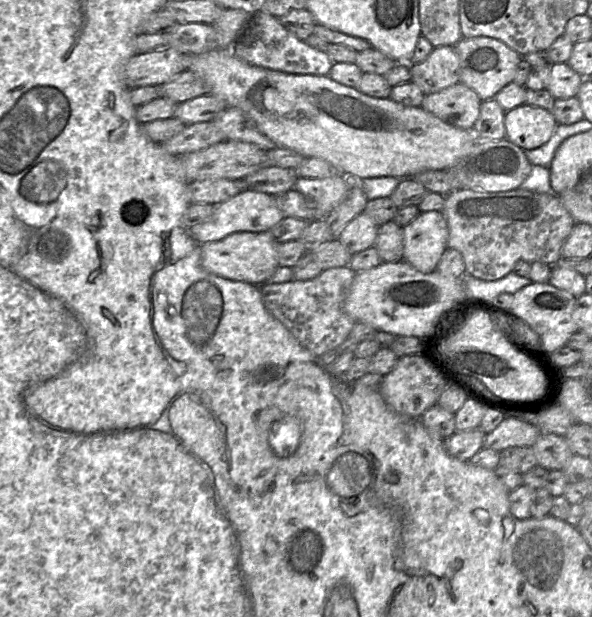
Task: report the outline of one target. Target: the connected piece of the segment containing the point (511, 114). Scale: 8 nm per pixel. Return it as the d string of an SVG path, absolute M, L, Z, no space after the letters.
M524 104L505 113L505 138L523 150L549 141L557 126L551 111Z

